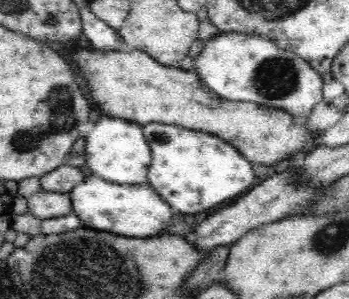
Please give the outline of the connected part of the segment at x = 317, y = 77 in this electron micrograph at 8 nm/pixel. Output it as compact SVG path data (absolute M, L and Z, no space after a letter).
M219 32L205 42L193 61L201 82L221 99L281 109L303 118L315 108L315 104L323 101L321 73L294 52L279 48L272 40L265 40L263 35Z

